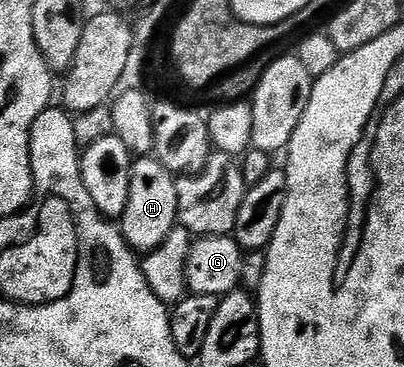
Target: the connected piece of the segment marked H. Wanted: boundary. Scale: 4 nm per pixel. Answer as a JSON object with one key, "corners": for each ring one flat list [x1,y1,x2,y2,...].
{"corners":[[142,155,130,166,130,186,128,187,128,207,120,219,122,238,130,244,135,254,145,255,152,252,164,239,168,231,178,224,178,186,175,174,164,168,153,155]]}

